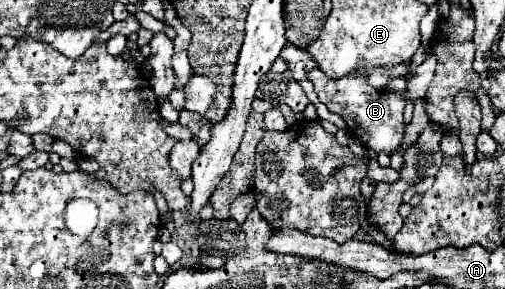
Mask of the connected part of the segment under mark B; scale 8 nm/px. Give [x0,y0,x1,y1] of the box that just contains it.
[307,68,405,154]

